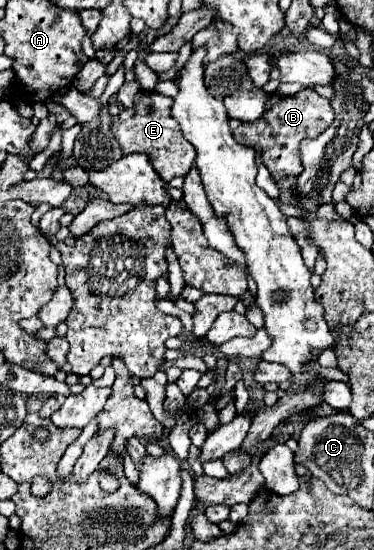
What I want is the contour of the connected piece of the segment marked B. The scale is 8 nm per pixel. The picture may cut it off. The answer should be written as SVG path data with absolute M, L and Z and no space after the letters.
M302 89L296 95L280 97L278 103L272 105L258 121L240 125L234 129L234 137L244 145L260 145L264 153L264 165L272 173L274 179L284 177L296 177L302 171L300 163L300 141L310 137L314 139L320 135L320 131L326 131L326 127L334 121L334 109L330 99L320 97L314 89Z

